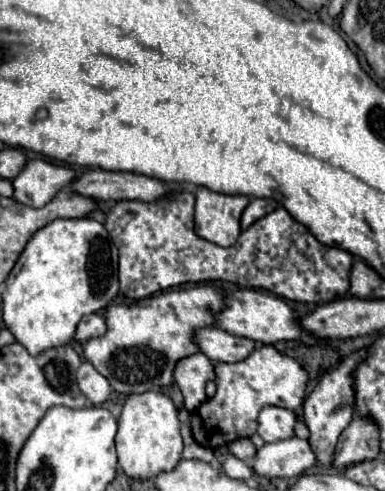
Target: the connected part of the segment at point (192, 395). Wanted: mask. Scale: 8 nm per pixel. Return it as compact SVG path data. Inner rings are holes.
M193 353L177 361L173 379L183 391L184 407L189 412L195 411L207 400L205 386L213 377L213 363L203 353Z

